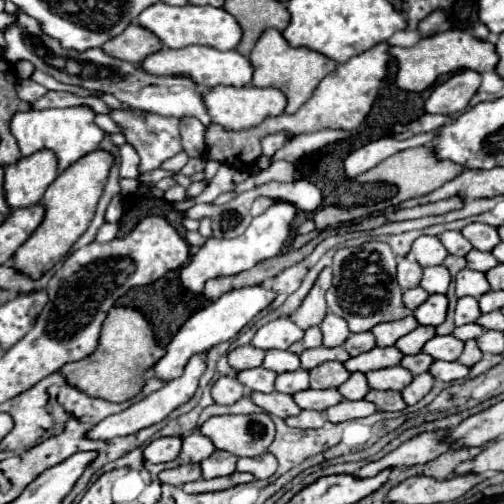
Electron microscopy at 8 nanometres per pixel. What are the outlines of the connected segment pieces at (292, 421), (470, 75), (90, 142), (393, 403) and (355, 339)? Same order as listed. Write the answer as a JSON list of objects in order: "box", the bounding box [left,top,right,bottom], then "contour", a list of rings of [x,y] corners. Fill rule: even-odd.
[{"box":[284,411,326,429],"contour":[[[302,411],[300,415],[286,417],[284,421],[288,427],[298,427],[298,429],[318,429],[326,423],[326,419],[320,411]]]},{"box":[426,71,482,115],"contour":[[[478,71],[454,73],[446,83],[434,87],[426,101],[426,111],[440,111],[440,115],[454,115],[466,109],[472,95],[478,91],[482,75]]]},{"box":[12,107,104,171],"contour":[[[68,107],[68,109],[44,109],[44,111],[26,111],[16,113],[12,119],[12,135],[16,137],[22,157],[30,157],[40,149],[54,151],[58,159],[58,169],[64,171],[84,155],[98,149],[104,131],[94,123],[94,111],[88,107]]]},{"box":[364,389,406,411],"contour":[[[370,389],[364,399],[372,401],[380,411],[402,411],[402,409],[406,409],[406,403],[402,401],[398,391],[376,391],[376,389]]]},{"box":[344,331,376,357],"contour":[[[370,331],[350,335],[350,337],[344,341],[344,349],[346,349],[352,357],[356,357],[356,355],[360,355],[360,353],[366,353],[366,351],[370,351],[372,347],[376,347],[376,341],[374,341],[374,337],[372,337]]]}]

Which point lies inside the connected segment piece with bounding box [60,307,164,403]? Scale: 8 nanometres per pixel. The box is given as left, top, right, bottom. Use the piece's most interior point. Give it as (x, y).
(126, 350)

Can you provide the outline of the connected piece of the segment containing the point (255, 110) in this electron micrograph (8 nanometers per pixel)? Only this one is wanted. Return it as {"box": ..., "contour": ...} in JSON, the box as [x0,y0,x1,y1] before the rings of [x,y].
{"box":[202,87,286,131],"contour":[[[212,87],[208,93],[202,95],[202,101],[208,109],[208,115],[212,119],[212,123],[222,125],[226,131],[242,131],[242,129],[250,129],[254,125],[260,125],[264,119],[268,117],[276,117],[284,113],[286,107],[286,97],[284,93],[280,93],[280,89],[274,87]]]}

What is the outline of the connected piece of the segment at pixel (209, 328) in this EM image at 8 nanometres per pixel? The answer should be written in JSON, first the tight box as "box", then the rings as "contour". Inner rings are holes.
{"box":[152,285,276,381],"contour":[[[254,285],[254,287],[242,287],[242,289],[234,289],[230,293],[224,293],[218,301],[210,303],[208,307],[204,307],[202,311],[194,313],[182,327],[180,331],[172,337],[172,341],[168,343],[166,347],[166,355],[152,367],[154,375],[162,381],[170,381],[170,379],[176,379],[180,377],[184,365],[188,363],[188,359],[196,353],[206,353],[210,347],[218,345],[218,343],[224,343],[228,339],[234,339],[242,327],[252,321],[262,309],[266,309],[272,299],[276,295],[270,291],[270,289],[262,289],[260,285]]]}

